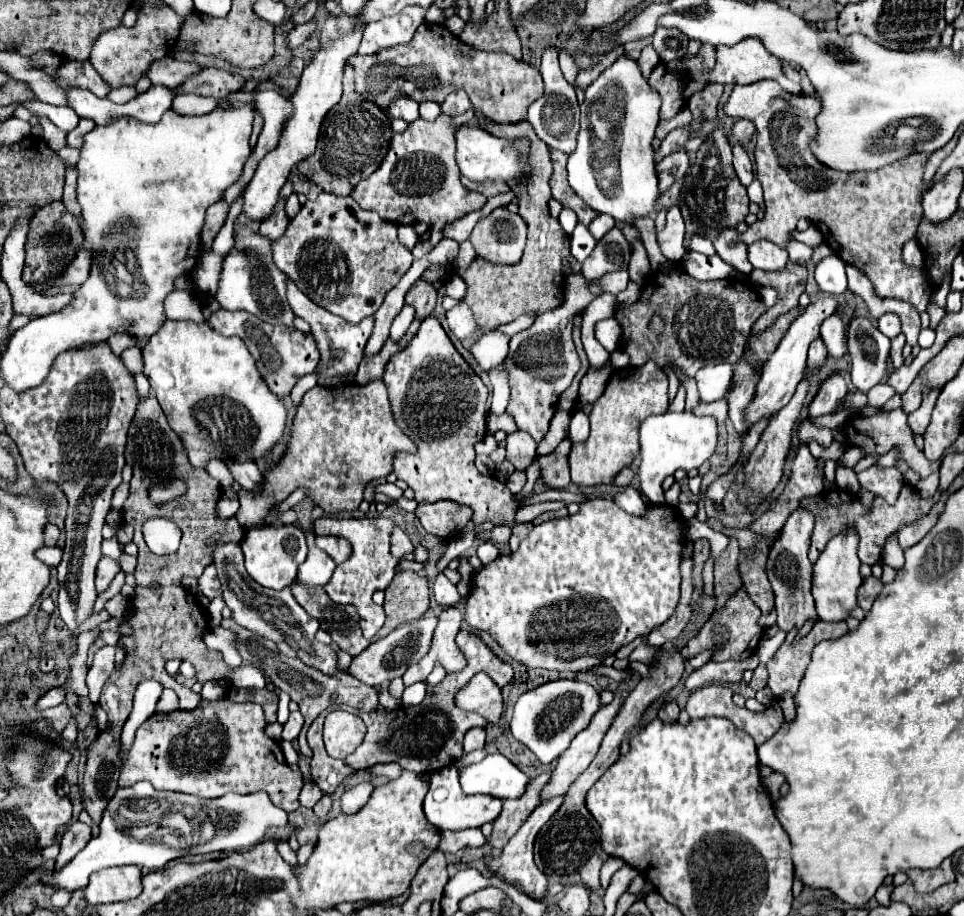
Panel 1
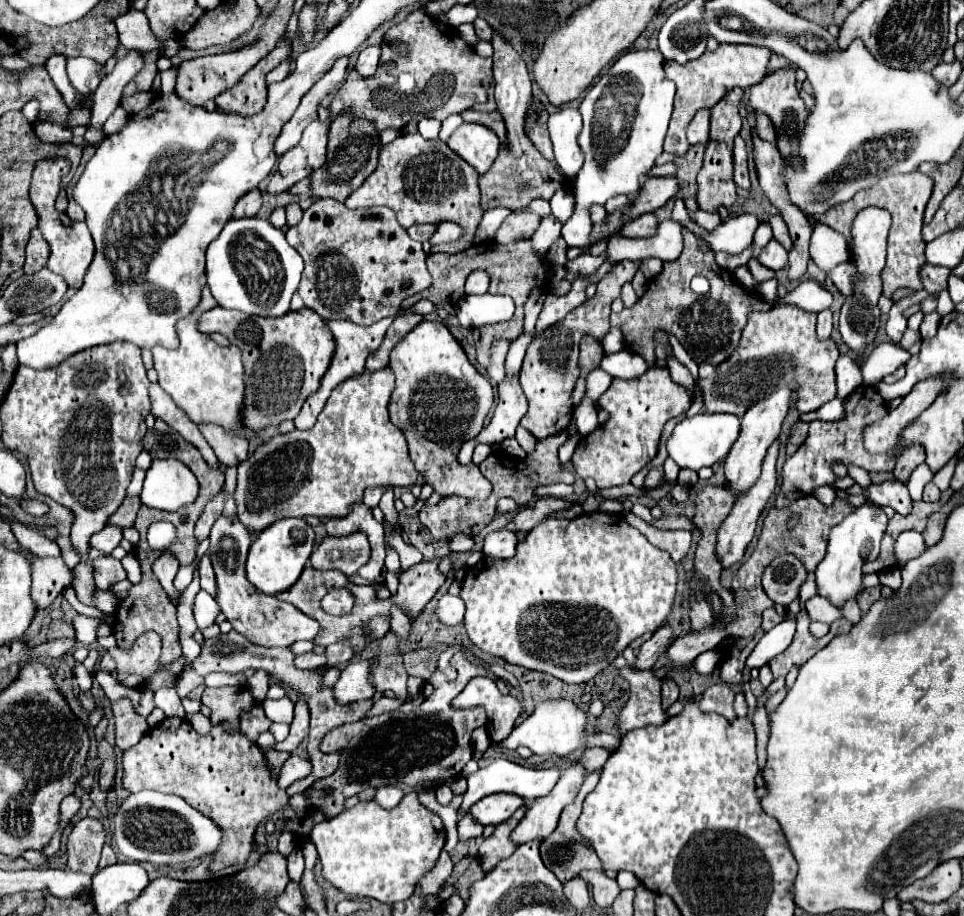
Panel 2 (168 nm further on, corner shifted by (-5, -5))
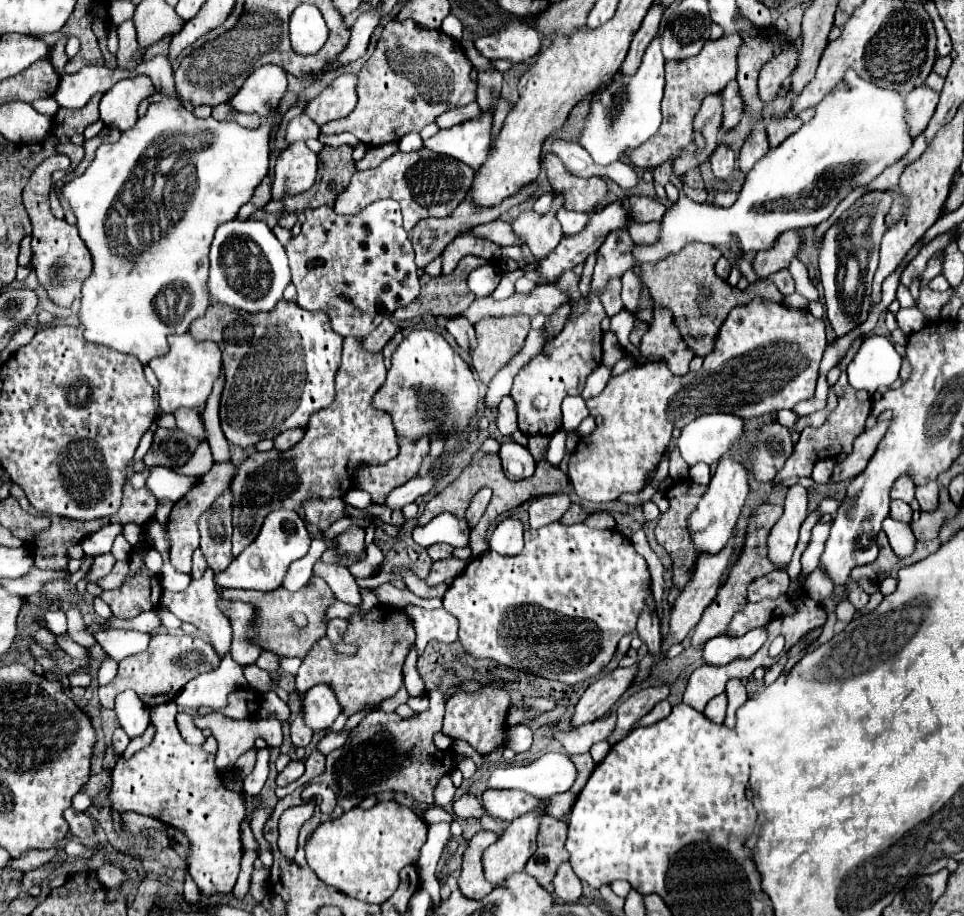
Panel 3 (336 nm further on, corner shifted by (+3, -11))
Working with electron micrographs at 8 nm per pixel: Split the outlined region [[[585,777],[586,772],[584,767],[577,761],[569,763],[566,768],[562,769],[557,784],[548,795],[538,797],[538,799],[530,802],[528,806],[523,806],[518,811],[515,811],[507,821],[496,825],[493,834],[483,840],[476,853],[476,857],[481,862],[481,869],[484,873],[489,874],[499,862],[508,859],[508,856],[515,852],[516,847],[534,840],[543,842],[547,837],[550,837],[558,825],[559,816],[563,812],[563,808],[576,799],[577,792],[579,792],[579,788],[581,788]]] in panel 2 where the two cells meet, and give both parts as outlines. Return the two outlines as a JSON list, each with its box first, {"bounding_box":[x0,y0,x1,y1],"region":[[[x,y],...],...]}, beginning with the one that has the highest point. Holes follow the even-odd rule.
[{"bounding_box":[511,761,585,847],"region":[[[577,761],[562,769],[553,790],[529,803],[525,816],[511,833],[512,843],[519,847],[534,840],[543,842],[550,837],[558,825],[563,808],[576,799],[585,777],[585,768]]]},{"bounding_box":[476,806,528,874],"region":[[[528,806],[521,807],[507,821],[496,825],[493,834],[486,837],[478,847],[476,857],[481,862],[481,869],[485,874],[489,874],[499,862],[508,859],[508,856],[515,852],[516,846],[512,843],[510,836],[515,826],[525,816],[527,808]]]}]

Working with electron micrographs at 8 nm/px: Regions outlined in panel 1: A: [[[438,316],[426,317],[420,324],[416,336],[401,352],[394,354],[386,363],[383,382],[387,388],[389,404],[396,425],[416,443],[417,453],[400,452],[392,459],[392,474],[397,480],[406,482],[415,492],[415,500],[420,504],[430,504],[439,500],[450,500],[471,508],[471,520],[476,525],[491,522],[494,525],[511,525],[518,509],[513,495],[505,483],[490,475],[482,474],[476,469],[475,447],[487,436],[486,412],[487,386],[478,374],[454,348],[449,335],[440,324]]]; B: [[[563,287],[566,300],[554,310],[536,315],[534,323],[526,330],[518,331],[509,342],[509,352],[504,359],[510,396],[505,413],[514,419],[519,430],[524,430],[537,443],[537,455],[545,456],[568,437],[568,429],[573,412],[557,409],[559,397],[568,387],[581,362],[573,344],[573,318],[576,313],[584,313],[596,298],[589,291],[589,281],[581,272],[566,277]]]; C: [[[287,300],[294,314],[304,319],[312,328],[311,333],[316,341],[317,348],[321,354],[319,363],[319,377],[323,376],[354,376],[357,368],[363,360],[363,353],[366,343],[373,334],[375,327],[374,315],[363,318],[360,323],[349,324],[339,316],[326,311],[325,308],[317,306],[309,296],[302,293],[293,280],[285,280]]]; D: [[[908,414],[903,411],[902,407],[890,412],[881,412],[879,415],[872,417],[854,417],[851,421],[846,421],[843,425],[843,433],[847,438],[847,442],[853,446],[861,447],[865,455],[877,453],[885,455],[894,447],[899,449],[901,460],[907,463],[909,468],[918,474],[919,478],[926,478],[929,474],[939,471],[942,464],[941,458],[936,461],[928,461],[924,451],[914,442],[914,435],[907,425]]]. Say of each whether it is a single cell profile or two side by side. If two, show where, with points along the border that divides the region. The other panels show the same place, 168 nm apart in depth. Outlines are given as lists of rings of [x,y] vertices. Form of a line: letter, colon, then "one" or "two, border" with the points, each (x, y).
A: one
B: two, border (557, 409), (550, 419), (547, 430), (539, 440), (539, 443)
C: one
D: one

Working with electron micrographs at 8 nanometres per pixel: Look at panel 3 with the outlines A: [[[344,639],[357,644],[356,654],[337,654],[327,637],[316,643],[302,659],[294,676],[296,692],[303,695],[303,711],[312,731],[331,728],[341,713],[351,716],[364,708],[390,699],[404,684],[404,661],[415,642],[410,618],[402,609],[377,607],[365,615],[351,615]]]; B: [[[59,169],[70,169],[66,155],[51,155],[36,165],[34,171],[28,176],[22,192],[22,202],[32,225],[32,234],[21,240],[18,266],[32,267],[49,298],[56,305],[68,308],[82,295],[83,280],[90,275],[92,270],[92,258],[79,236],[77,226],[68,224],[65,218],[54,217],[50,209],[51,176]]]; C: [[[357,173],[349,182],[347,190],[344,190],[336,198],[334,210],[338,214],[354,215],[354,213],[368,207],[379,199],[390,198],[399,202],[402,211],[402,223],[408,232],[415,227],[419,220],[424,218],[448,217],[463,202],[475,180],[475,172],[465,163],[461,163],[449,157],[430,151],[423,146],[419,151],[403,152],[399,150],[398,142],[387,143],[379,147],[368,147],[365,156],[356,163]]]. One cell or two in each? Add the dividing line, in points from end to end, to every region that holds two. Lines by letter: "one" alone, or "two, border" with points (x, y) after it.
A: two, border (302, 694), (317, 683), (328, 683), (334, 690), (342, 712)
B: two, border (30, 235), (31, 251), (31, 266)
C: two, border (398, 150), (384, 158), (377, 165), (358, 170)

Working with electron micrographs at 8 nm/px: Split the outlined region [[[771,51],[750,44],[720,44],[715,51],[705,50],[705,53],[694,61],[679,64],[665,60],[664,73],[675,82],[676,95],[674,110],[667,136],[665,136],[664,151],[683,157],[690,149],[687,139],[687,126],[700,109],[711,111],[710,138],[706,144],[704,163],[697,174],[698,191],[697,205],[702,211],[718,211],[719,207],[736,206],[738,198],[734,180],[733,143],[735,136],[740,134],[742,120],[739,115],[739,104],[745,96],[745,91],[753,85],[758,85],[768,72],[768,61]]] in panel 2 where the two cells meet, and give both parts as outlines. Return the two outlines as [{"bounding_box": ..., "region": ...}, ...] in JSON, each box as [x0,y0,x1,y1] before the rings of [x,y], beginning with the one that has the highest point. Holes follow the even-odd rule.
[{"bounding_box":[664,44,771,157],"region":[[[720,44],[715,51],[705,50],[705,53],[694,61],[679,64],[675,61],[665,60],[664,73],[675,82],[676,95],[674,97],[674,110],[670,121],[667,136],[665,136],[664,151],[683,157],[690,149],[687,139],[687,126],[700,109],[713,108],[716,102],[734,88],[744,91],[753,85],[758,85],[768,72],[768,61],[771,51],[750,44]]]},{"bounding_box":[696,89,745,212],"region":[[[731,89],[710,110],[710,138],[708,138],[708,144],[705,145],[704,163],[696,179],[698,185],[696,201],[697,205],[699,205],[698,208],[702,211],[717,212],[719,207],[737,207],[738,195],[736,194],[732,153],[735,136],[740,134],[742,129],[739,104],[744,96],[745,91],[743,89]]]}]

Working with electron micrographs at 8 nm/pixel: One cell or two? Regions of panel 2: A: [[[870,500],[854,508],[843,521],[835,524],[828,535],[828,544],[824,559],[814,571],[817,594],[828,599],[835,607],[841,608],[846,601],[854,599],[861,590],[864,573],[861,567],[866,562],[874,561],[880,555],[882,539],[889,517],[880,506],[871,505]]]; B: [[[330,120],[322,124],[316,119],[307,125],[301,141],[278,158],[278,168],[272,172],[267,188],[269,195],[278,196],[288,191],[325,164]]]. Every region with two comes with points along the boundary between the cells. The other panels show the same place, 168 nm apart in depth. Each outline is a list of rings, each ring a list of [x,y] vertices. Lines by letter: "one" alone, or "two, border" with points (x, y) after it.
A: one
B: one

